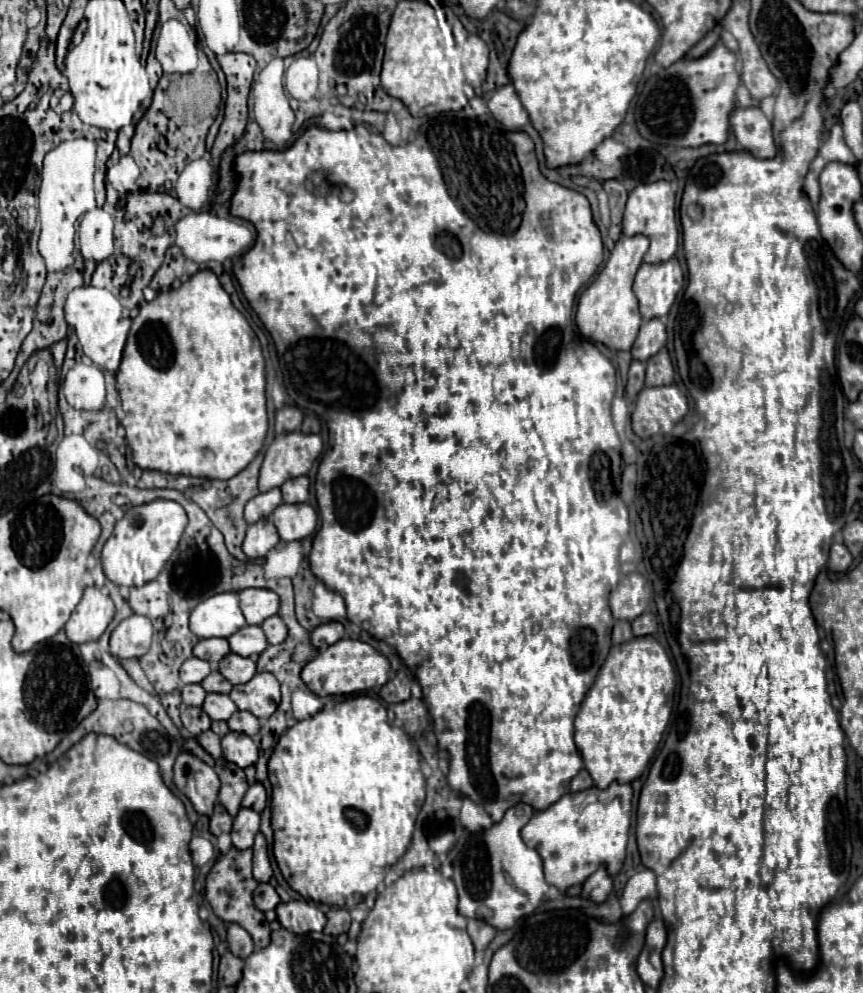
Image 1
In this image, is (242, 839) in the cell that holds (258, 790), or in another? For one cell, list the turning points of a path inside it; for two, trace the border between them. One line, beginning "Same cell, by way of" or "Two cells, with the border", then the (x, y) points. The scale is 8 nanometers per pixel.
Two cells, with the border (242, 808), (253, 809), (253, 811), (256, 811), (258, 814), (260, 814)

